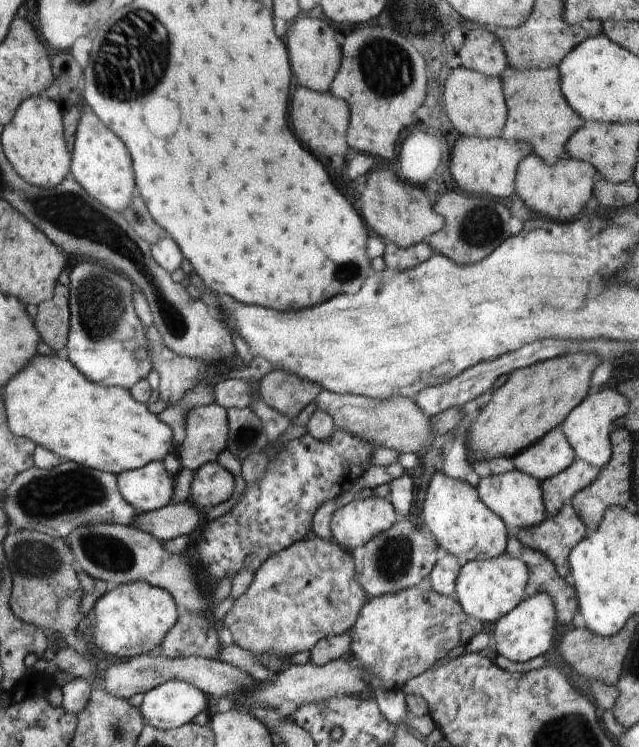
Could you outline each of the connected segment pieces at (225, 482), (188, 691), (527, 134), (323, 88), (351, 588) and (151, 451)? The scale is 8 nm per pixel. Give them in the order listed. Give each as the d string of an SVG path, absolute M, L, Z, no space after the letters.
M208 462L194 471L190 500L201 511L226 502L234 493L234 477L219 462Z
M170 679L145 692L139 710L144 725L176 730L192 723L199 713L210 712L214 708L213 702L200 688Z
M559 67L533 68L526 72L514 71L502 81L507 117L501 137L504 140L527 142L532 145L533 153L552 166L566 156L567 140L585 124L578 116L560 88Z
M316 18L294 19L288 23L286 44L290 60L291 71L298 78L298 85L316 92L329 92L332 81L341 65L341 41L334 28Z
M318 537L304 538L264 560L257 568L254 580L234 602L223 622L232 634L233 644L254 653L281 652L289 655L310 652L321 638L348 633L358 618L360 608L369 600L370 596L356 580L356 566L350 552L344 551L332 539L324 542Z
M56 354L34 356L24 370L8 381L3 401L12 434L42 445L62 460L76 462L96 471L117 475L125 470L136 470L150 462L163 462L168 452L175 449L170 426L164 424L157 414L150 412L147 404L136 402L125 388L90 382L69 359L64 360Z

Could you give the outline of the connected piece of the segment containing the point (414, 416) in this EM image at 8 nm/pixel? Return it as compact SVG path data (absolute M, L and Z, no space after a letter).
M325 389L315 399L318 409L324 410L337 427L344 428L366 442L372 442L376 447L421 455L424 446L432 439L432 418L424 416L412 398L392 396L388 400L380 400L362 395L338 394Z

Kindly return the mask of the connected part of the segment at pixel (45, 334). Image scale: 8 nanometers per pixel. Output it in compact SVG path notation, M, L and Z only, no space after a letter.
M59 282L57 284L56 294L48 302L38 304L34 318L41 340L56 351L66 346L70 332L69 288Z

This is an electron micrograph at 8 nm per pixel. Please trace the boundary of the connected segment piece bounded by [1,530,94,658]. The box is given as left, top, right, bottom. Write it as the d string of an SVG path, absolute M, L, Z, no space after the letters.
M9 530L1 544L13 580L9 606L16 618L40 627L59 642L94 658L88 646L76 638L76 628L86 618L80 612L84 592L77 577L72 550L64 539L36 531Z

